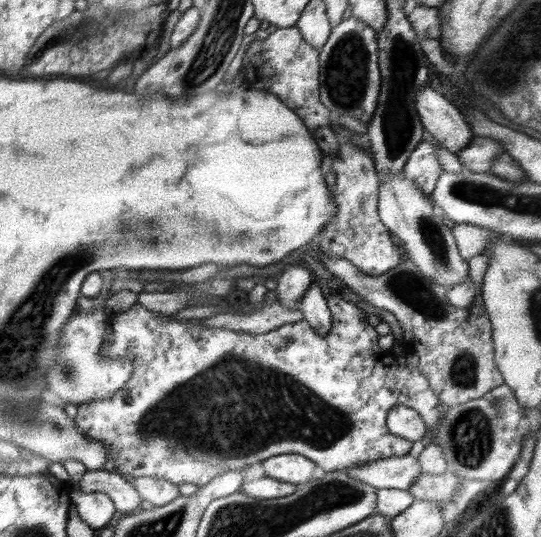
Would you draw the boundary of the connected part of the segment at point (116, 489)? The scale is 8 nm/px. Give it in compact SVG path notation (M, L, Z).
M86 470L80 478L79 491L106 493L115 508L123 514L136 511L142 503L142 499L139 498L135 487L127 480L127 477L122 477L116 471Z

